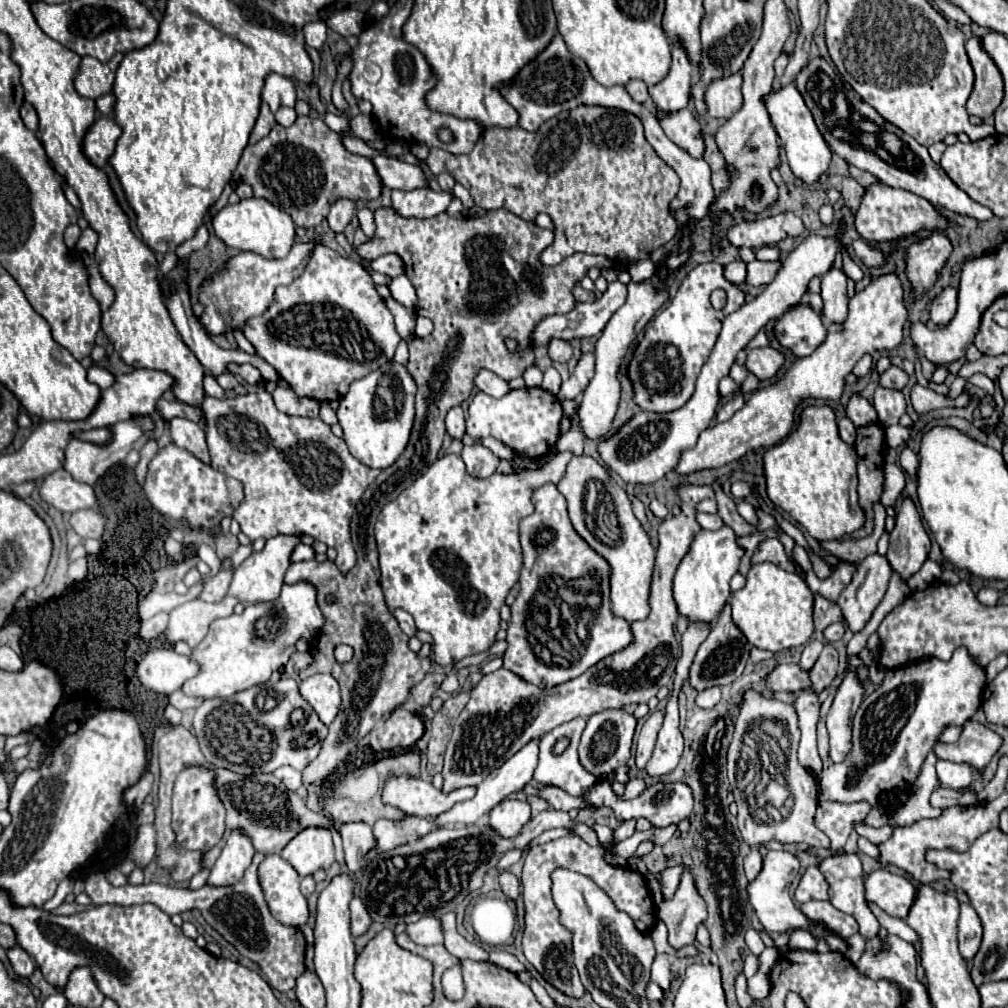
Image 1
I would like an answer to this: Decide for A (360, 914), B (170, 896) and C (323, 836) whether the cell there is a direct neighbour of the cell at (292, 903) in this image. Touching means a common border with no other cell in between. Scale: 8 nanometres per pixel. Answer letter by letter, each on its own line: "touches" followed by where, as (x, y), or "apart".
A: apart
B: touches (267, 902)
C: touches (290, 864)

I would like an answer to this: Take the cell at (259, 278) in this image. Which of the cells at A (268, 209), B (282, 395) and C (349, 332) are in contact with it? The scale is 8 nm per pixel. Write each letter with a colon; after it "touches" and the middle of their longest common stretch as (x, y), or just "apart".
A: touches (266, 255)
B: apart
C: touches (282, 285)

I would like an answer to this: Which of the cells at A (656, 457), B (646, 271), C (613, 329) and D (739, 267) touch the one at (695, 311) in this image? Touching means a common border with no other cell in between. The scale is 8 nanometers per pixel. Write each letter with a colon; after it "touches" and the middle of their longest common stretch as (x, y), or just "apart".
A: touches (700, 371)
B: apart
C: touches (644, 328)
D: touches (727, 278)

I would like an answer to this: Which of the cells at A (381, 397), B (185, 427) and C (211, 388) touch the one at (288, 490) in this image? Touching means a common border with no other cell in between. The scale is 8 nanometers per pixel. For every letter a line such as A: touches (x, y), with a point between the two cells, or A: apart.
A: touches (357, 457)
B: touches (206, 443)
C: touches (215, 397)

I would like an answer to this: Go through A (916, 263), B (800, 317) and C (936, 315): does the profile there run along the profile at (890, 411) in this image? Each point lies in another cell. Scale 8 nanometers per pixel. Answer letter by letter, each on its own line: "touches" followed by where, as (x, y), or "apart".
A: apart
B: apart
C: apart

